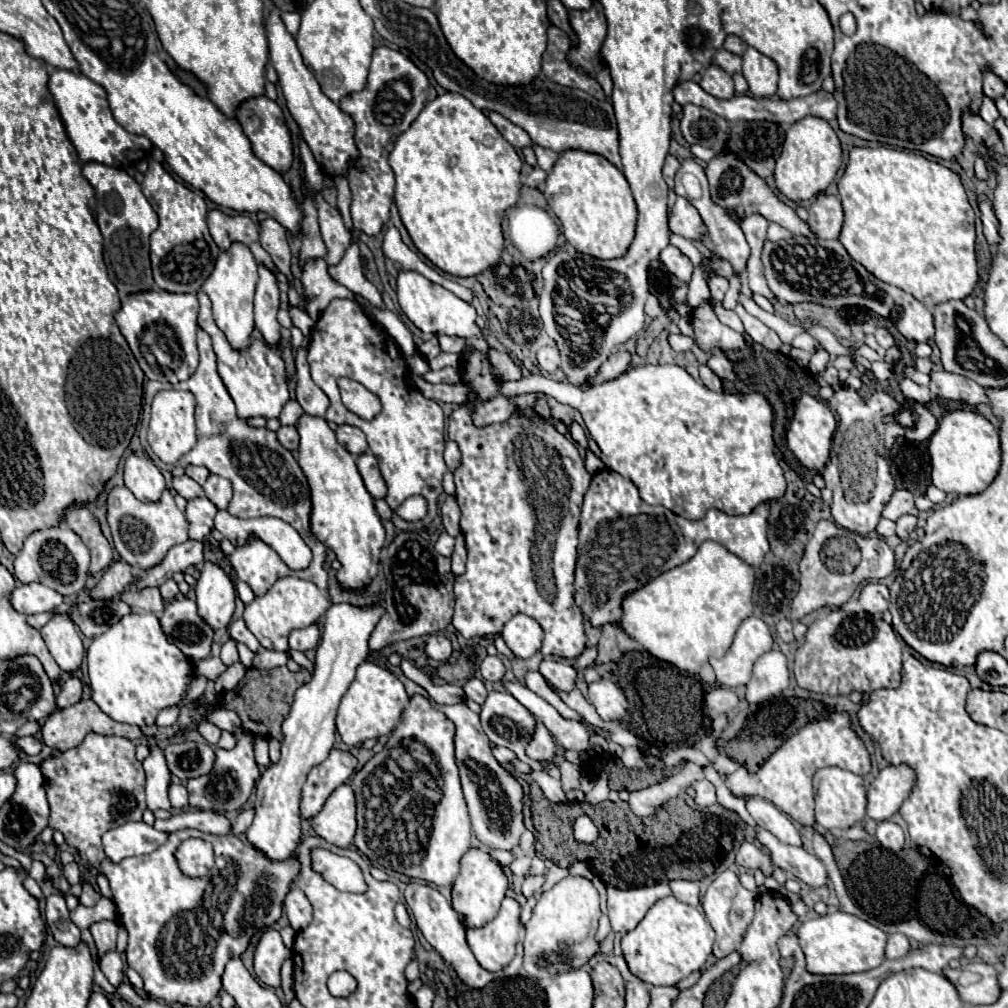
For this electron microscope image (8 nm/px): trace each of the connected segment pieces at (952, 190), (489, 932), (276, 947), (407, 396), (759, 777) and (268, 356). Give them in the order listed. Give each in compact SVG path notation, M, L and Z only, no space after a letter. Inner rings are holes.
M853 147L843 177L837 181L845 221L839 241L847 253L883 283L911 293L931 307L949 299L971 295L977 283L975 213L967 201L961 179L951 169L929 161L921 153L895 147Z
M505 897L495 919L477 929L467 929L467 943L487 971L505 969L515 957L515 943L519 941L519 903L511 897Z
M265 929L255 945L255 975L267 987L279 987L281 985L279 969L289 955L291 951L283 945L279 931Z
M333 299L329 307L321 313L311 337L307 361L311 367L311 379L325 391L331 401L325 419L337 425L355 425L367 435L369 449L377 457L379 471L387 483L385 501L391 511L395 511L411 495L423 495L427 499L429 513L423 521L407 523L393 513L393 525L399 531L423 529L437 515L437 497L439 493L443 493L441 479L447 471L443 458L445 423L441 407L407 385L407 367L403 357L399 355L399 349L395 347L391 337L381 327L377 327L353 301ZM339 377L359 381L381 399L383 409L373 421L363 421L355 413L347 411L339 397Z
M833 713L829 719L807 723L801 731L797 731L791 739L787 739L757 773L749 773L747 769L739 769L727 777L727 787L737 795L759 795L769 799L773 805L783 809L787 815L803 823L805 827L815 825L813 817L813 773L819 767L843 767L857 775L867 775L871 771L869 753L863 741L853 733L849 719L845 713Z
M197 293L199 297L199 327L211 335L213 339L213 349L217 353L217 365L219 365L219 375L227 387L227 391L231 393L235 407L237 407L237 415L241 419L247 417L265 417L265 419L273 419L279 417L283 405L289 399L289 389L287 389L287 375L285 375L285 365L281 355L273 353L263 341L261 341L261 333L255 331L255 343L253 347L245 349L245 351L235 351L225 335L219 331L219 327L215 325L213 317L211 317L211 301L205 293Z

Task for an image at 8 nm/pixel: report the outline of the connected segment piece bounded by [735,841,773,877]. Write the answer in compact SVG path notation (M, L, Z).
M743 841L741 847L737 849L737 865L741 867L747 867L747 869L761 869L765 873L765 877L771 877L773 875L773 865L769 861L769 857L765 853L761 853L753 843L749 841Z

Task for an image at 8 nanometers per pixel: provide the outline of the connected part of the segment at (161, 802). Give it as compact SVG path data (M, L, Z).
M151 747L151 755L145 759L145 773L147 773L147 807L155 809L171 809L169 801L169 785L171 785L171 771L163 757L163 751Z

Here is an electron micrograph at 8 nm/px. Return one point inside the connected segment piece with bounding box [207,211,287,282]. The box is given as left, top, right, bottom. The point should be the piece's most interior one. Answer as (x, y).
(225, 230)

